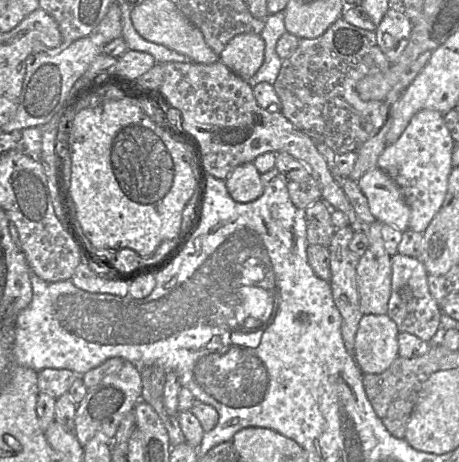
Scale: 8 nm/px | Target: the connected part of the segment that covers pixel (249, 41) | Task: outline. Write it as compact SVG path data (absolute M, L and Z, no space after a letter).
M242 33L225 46L220 60L235 74L247 80L264 62L265 42L260 34Z

